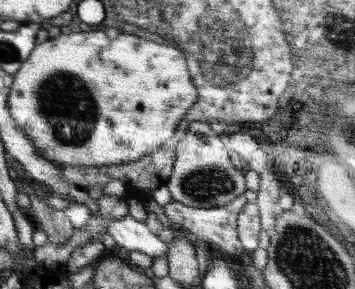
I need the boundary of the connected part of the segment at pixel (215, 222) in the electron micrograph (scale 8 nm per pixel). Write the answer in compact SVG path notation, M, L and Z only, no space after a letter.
M241 194L225 206L187 208L187 212L179 214L179 224L201 236L211 244L211 248L223 252L225 257L234 257L244 251L238 237L237 219L246 204L245 194Z

